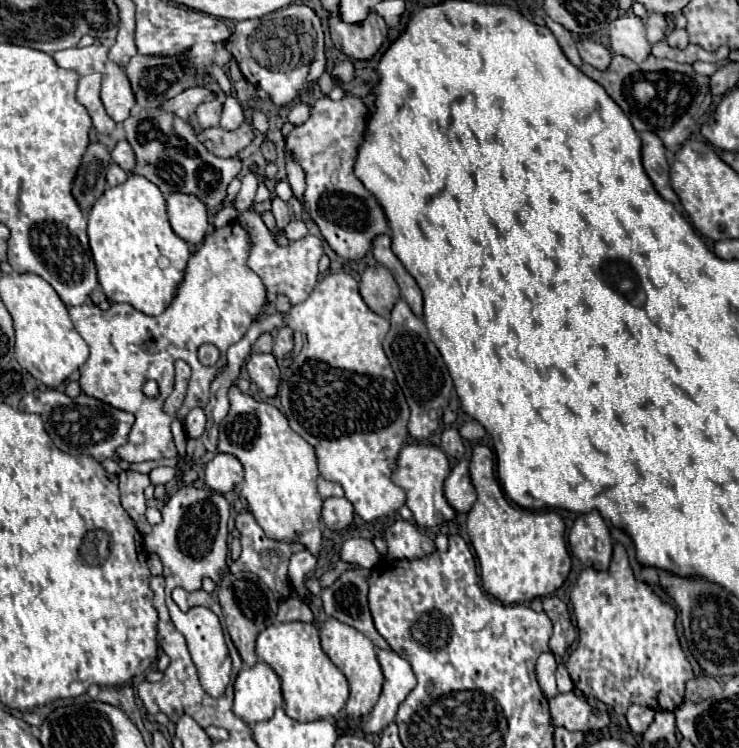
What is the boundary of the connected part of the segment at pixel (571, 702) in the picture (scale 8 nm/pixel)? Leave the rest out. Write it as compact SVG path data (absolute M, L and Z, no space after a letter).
M572 691L558 693L550 699L550 713L552 721L568 731L594 731L606 725L606 719L602 721L598 711L594 711L586 699L576 697Z

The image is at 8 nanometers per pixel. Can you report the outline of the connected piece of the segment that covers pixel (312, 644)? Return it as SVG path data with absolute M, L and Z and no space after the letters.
M274 623L258 635L256 655L266 661L282 681L284 711L294 721L332 719L348 701L348 681L320 647L314 623Z

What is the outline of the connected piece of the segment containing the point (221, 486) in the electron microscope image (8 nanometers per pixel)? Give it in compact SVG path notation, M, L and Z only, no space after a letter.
M218 453L204 469L206 485L218 493L232 491L244 479L242 463L230 453Z

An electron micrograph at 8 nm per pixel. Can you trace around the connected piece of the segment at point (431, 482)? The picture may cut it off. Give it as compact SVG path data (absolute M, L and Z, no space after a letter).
M412 443L404 445L398 455L398 469L392 475L394 483L406 491L406 505L414 513L414 519L420 527L436 527L444 521L456 517L456 511L444 497L444 481L450 473L448 459L440 447L426 445L426 443Z

